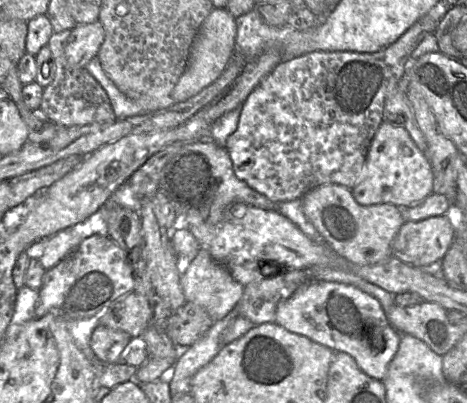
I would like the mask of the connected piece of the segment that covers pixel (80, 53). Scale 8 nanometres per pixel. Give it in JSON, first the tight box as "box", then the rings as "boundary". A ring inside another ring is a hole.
{"box":[65,21,104,68],"boundary":[[[99,21],[78,24],[70,30],[65,47],[65,57],[72,67],[85,68],[87,63],[97,57],[104,39],[104,30]]]}

